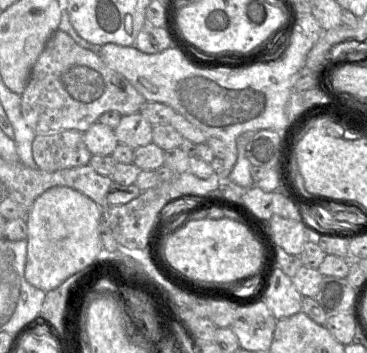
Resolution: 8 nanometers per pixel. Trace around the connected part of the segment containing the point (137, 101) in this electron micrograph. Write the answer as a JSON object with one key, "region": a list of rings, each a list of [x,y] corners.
{"region":[[[58,29],[31,70],[21,94],[21,112],[36,135],[61,130],[85,132],[103,113],[134,114],[145,102],[143,95],[123,75],[111,69],[98,52],[82,48],[66,32]]]}

